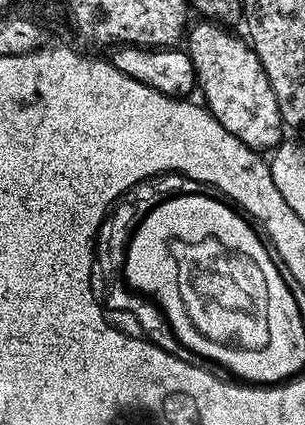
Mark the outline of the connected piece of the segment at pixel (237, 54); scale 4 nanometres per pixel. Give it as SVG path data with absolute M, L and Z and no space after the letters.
M199 20L199 23L192 25L185 34L185 49L188 56L193 60L195 77L198 89L203 89L203 98L206 109L210 110L216 123L225 128L225 132L233 132L241 144L256 152L274 151L275 147L285 138L285 127L283 117L277 104L277 96L269 84L269 76L265 76L265 68L257 56L257 52L251 47L246 37L238 38L235 32L228 27L221 26L217 22Z

